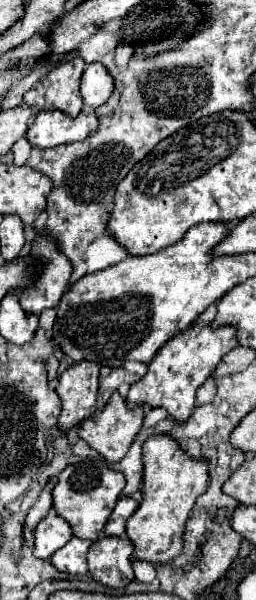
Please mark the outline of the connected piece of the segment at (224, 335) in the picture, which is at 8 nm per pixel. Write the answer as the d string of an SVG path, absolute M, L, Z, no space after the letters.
M186 328L180 332L180 336L174 336L164 344L164 348L158 352L156 360L148 364L148 374L132 384L128 392L128 406L138 408L138 406L150 406L150 408L164 408L168 410L168 416L176 422L188 420L192 410L194 410L194 400L196 400L196 390L212 376L216 370L218 362L226 352L236 348L236 332L234 328L202 328L202 332L194 332L192 328Z

